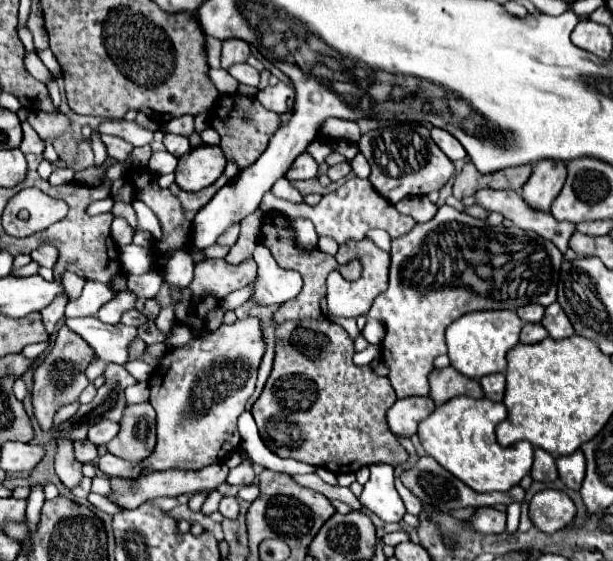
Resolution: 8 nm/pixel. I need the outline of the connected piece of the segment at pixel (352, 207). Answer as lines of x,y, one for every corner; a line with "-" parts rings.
349,179
345,185
341,185
337,191
323,195
323,199
311,207
307,203
291,203
291,201
283,201
277,199
275,195
267,193
261,201
261,211
279,211
291,219
295,217
303,217
309,219
319,235
329,235
333,237
337,243
345,243
349,239
363,239
367,235
367,231
371,229
383,229
387,231
391,237
401,237
405,233
409,233
417,223
405,215
401,215
385,197
381,197
373,185
369,183
369,179

